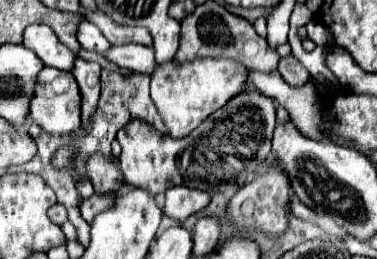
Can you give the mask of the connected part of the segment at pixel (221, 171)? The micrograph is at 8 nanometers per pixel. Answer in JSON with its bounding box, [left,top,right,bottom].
[117,86,277,194]

